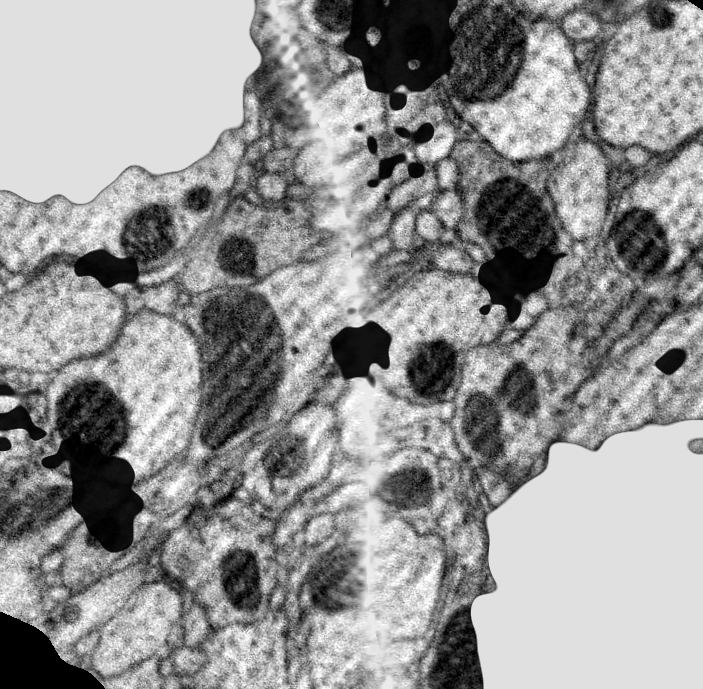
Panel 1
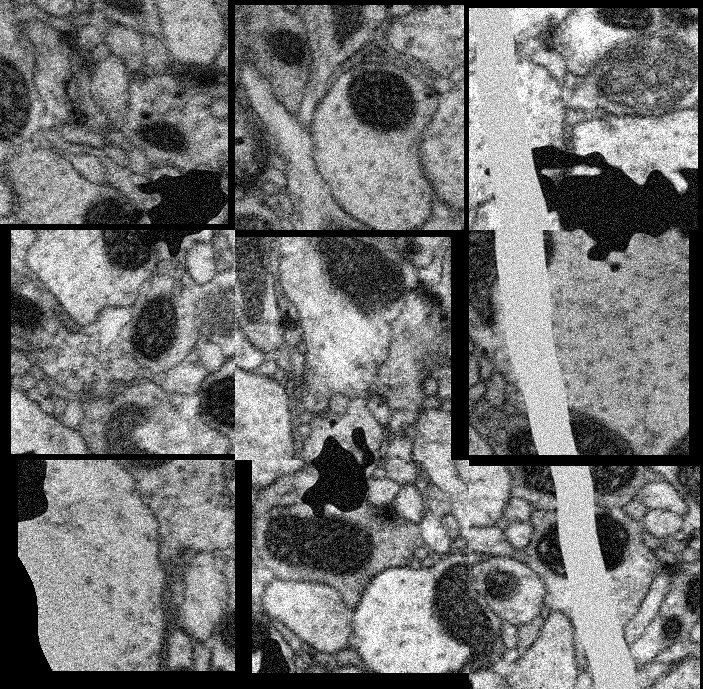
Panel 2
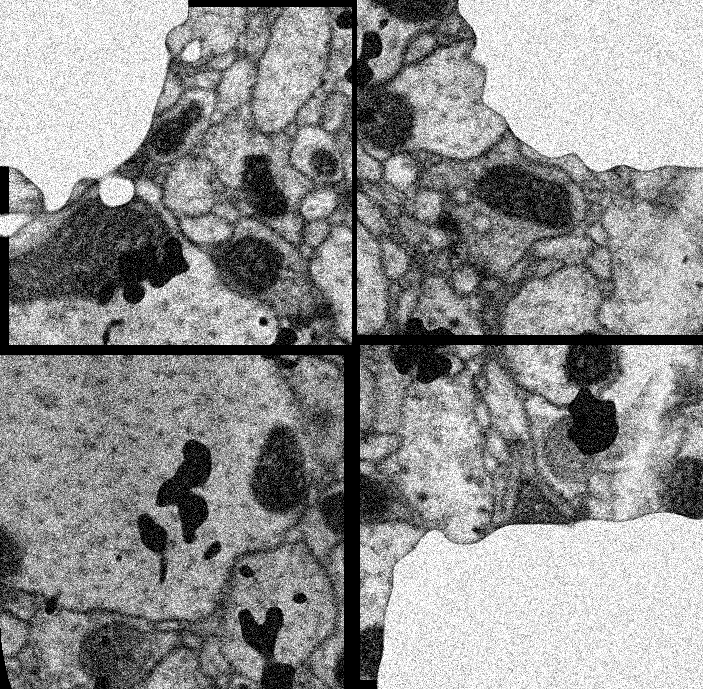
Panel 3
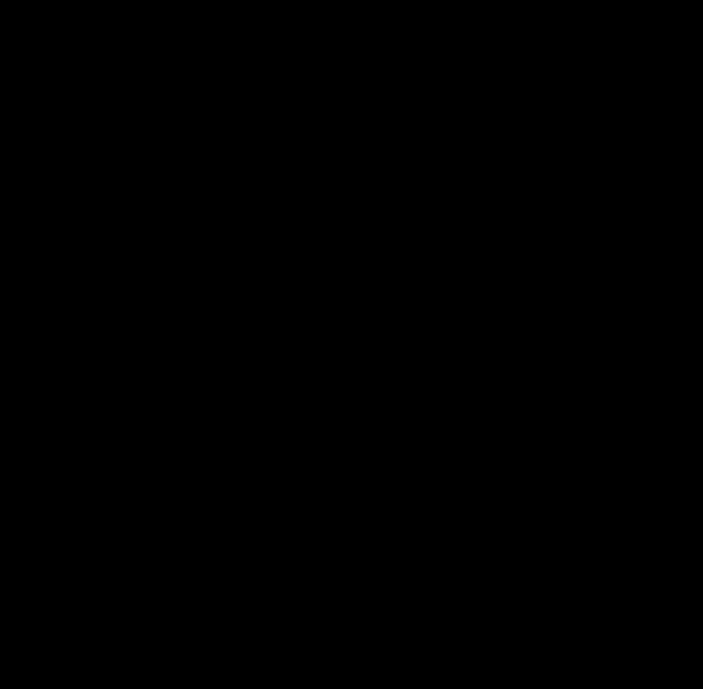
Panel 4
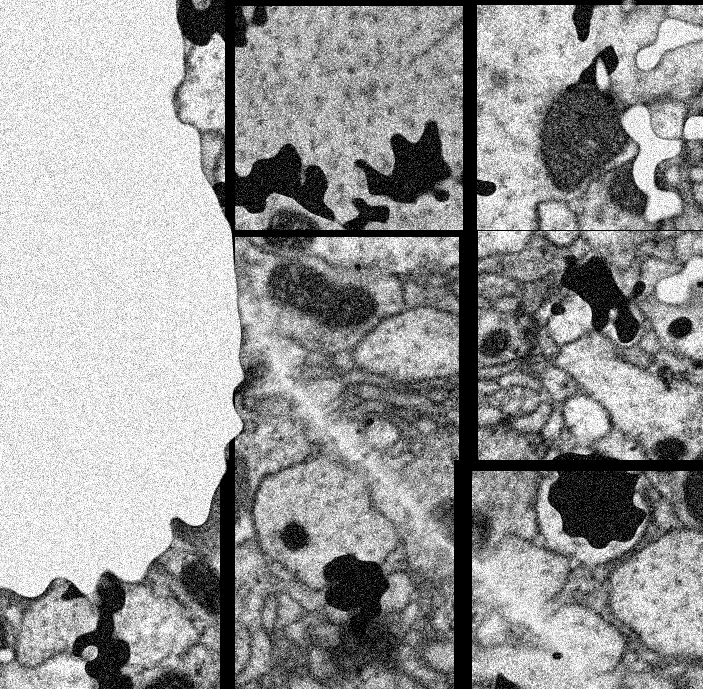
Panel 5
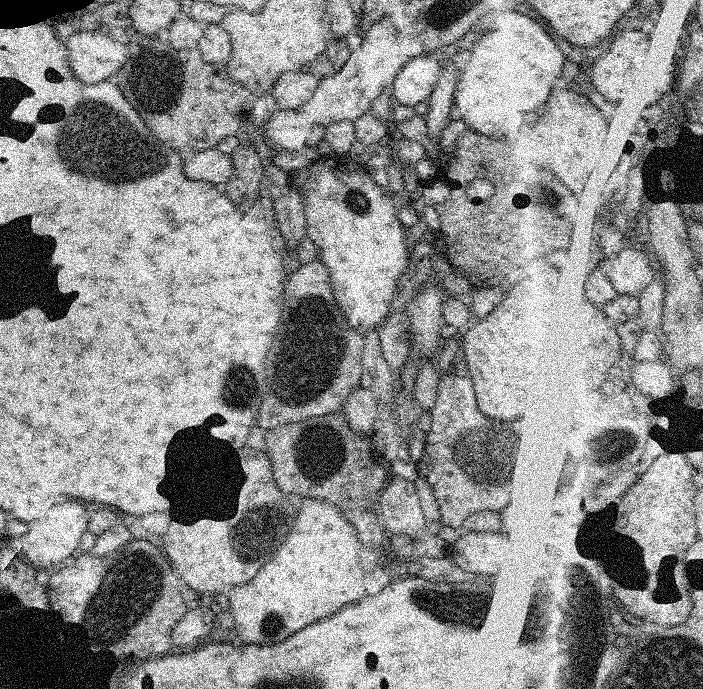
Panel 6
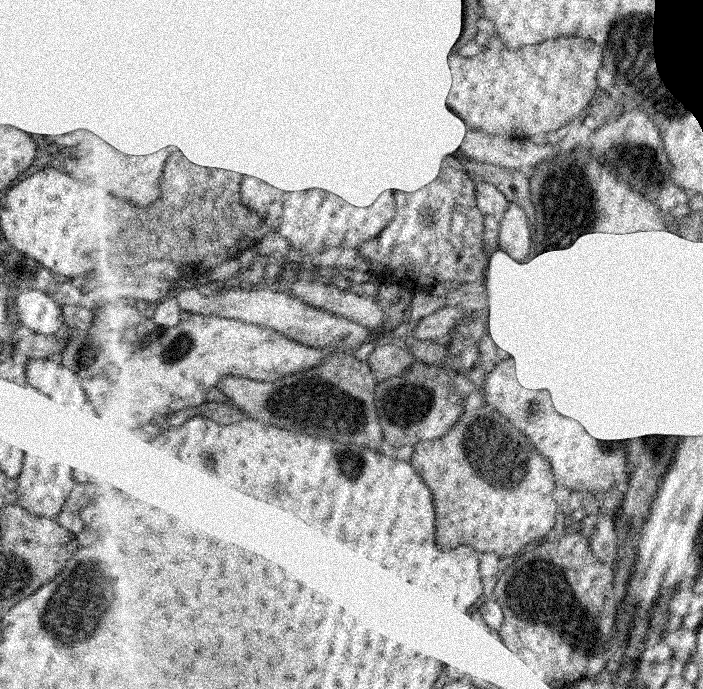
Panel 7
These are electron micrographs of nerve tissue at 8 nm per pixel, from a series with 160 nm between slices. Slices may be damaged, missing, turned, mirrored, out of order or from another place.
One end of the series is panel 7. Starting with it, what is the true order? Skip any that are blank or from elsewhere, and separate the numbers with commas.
7, 6, 5, 3, 2, 1

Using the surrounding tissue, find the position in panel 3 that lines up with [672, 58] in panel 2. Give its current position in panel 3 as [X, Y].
[99, 663]

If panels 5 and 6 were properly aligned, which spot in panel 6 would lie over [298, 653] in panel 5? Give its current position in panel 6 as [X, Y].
[687, 353]

